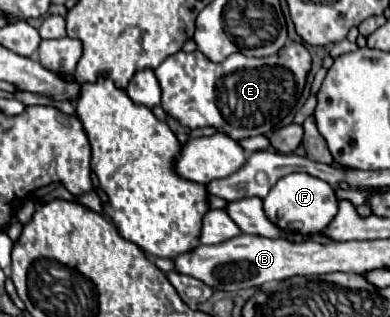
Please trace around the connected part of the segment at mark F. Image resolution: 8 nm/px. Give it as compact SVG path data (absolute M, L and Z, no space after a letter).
M288 173L264 197L264 211L266 217L282 229L288 229L288 223L298 221L304 225L304 235L316 235L316 231L322 231L332 221L332 215L336 215L338 201L334 189L326 181L308 173Z

